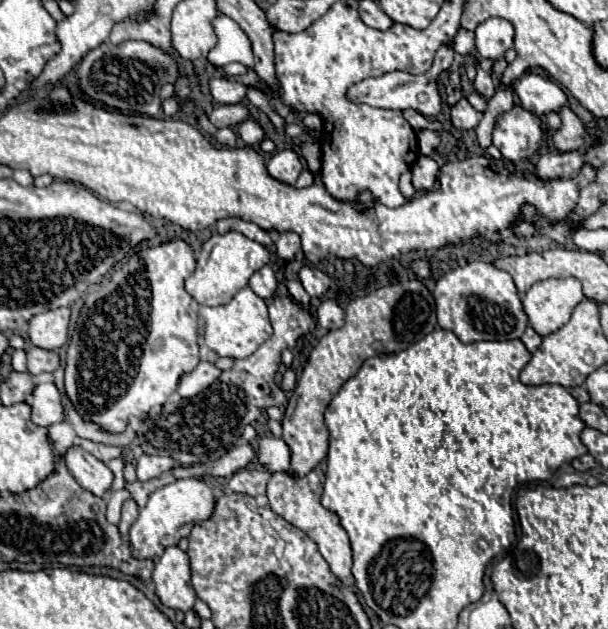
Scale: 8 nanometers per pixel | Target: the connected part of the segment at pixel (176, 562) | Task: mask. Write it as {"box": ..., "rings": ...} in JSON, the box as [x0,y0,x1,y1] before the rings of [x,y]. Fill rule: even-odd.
{"box":[151,546,197,612],"rings":[[[171,546],[163,552],[155,564],[151,580],[155,584],[155,594],[163,606],[181,612],[189,612],[193,608],[197,596],[191,588],[189,556],[181,548]]]}

